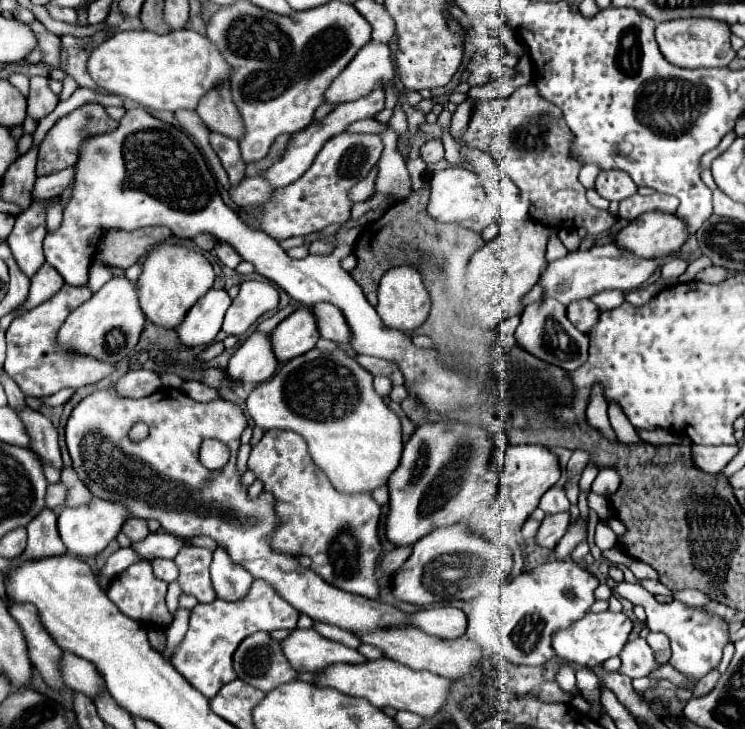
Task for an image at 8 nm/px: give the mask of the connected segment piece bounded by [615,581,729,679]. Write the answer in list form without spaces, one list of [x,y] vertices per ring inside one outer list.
[[[619,581],[615,585],[615,593],[621,599],[627,599],[633,605],[641,605],[647,613],[647,627],[649,631],[661,631],[665,635],[671,637],[671,649],[673,655],[669,659],[669,663],[689,675],[689,677],[697,677],[701,679],[707,671],[711,671],[713,667],[719,665],[721,655],[723,655],[723,647],[729,643],[727,639],[727,623],[713,613],[703,613],[703,611],[695,611],[685,607],[679,601],[673,603],[659,603],[649,591],[645,591],[639,583],[627,583],[627,581]]]

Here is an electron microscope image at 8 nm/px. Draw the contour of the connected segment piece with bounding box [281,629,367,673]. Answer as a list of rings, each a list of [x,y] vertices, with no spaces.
[[[295,629],[285,641],[281,641],[283,653],[297,671],[323,671],[335,663],[365,663],[367,659],[347,645],[325,639],[315,629]]]

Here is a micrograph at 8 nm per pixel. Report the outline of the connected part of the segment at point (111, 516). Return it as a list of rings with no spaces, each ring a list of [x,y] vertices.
[[[91,497],[91,501],[87,505],[63,507],[63,511],[57,519],[57,527],[59,527],[59,535],[65,543],[65,547],[69,549],[69,553],[73,557],[89,557],[89,555],[101,553],[121,533],[121,527],[129,517],[133,517],[133,513],[125,505],[105,501],[99,497]]]

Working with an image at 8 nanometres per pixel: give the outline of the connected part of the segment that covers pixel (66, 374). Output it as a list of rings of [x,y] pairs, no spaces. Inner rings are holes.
[[[65,285],[55,297],[41,303],[39,307],[19,315],[11,321],[7,329],[7,359],[5,369],[11,375],[11,379],[21,387],[25,395],[31,397],[49,397],[65,387],[85,387],[91,383],[97,383],[99,379],[113,373],[115,365],[91,361],[91,357],[69,357],[67,353],[59,351],[55,345],[55,335],[63,321],[67,319],[69,311],[77,309],[81,303],[85,303],[91,297],[91,291],[87,285],[83,287],[71,287]]]

